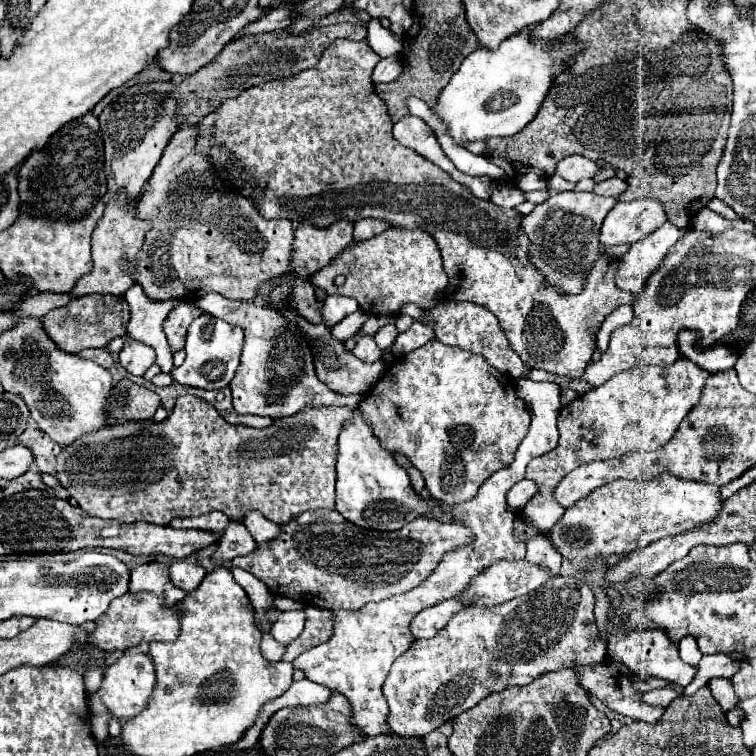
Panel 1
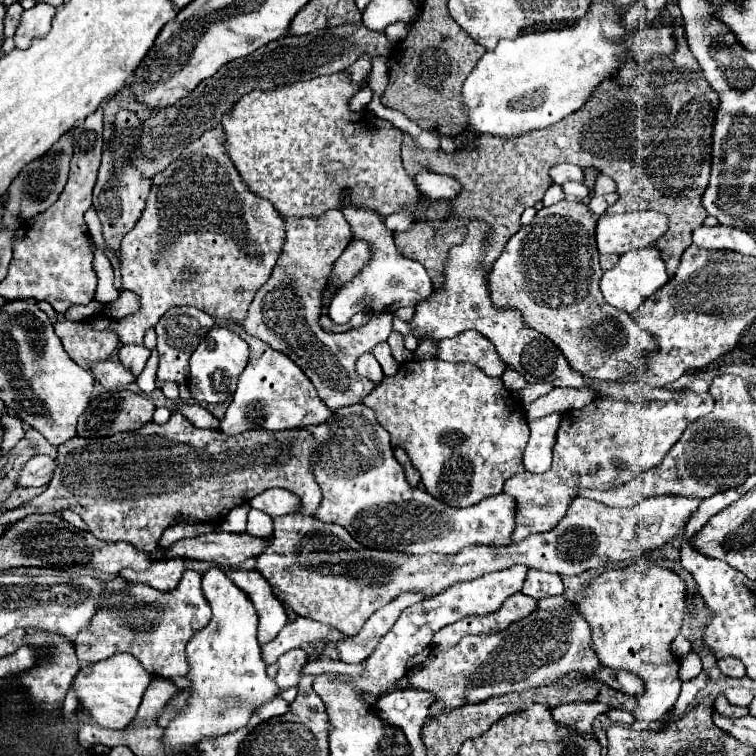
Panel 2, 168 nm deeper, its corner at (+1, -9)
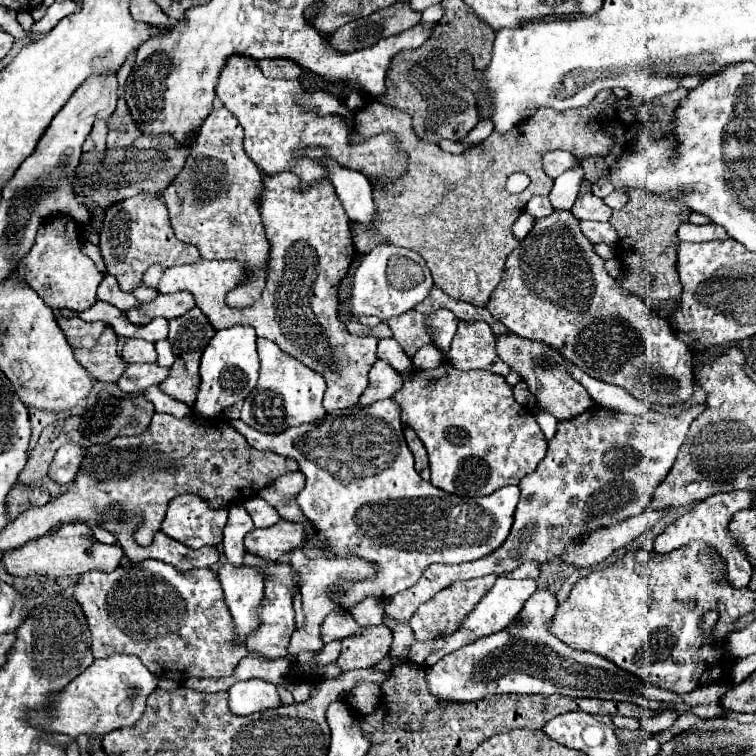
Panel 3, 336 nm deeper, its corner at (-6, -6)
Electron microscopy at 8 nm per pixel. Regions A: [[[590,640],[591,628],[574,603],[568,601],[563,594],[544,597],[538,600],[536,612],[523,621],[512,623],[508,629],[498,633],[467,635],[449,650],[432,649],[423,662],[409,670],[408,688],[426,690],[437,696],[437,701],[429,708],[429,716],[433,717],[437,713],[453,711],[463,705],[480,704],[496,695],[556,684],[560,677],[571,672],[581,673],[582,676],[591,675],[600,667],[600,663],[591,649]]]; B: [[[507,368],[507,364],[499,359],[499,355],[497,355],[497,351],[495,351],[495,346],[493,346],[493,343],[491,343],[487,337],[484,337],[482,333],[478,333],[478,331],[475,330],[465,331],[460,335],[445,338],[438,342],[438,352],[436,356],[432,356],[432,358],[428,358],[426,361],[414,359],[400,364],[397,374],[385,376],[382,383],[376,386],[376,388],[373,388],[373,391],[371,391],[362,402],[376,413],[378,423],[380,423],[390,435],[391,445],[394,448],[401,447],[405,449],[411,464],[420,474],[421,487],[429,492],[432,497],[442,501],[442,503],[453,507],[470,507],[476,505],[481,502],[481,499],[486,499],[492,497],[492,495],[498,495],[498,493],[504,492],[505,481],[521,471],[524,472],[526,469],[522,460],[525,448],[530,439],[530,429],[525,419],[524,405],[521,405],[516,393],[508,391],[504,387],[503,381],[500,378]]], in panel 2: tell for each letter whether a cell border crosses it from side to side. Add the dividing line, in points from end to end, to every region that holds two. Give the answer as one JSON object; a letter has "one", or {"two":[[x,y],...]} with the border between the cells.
{"A":"one","B":{"two":[[435,356],[451,362],[470,362],[478,366],[488,376],[499,378]]}}

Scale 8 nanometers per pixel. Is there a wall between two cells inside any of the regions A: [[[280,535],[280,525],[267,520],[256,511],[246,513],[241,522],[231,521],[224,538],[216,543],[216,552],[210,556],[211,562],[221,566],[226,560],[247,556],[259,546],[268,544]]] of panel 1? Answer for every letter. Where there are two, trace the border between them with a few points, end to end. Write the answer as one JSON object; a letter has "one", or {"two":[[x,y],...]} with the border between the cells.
{"A":{"two":[[243,521],[242,523],[247,532],[258,544]]}}

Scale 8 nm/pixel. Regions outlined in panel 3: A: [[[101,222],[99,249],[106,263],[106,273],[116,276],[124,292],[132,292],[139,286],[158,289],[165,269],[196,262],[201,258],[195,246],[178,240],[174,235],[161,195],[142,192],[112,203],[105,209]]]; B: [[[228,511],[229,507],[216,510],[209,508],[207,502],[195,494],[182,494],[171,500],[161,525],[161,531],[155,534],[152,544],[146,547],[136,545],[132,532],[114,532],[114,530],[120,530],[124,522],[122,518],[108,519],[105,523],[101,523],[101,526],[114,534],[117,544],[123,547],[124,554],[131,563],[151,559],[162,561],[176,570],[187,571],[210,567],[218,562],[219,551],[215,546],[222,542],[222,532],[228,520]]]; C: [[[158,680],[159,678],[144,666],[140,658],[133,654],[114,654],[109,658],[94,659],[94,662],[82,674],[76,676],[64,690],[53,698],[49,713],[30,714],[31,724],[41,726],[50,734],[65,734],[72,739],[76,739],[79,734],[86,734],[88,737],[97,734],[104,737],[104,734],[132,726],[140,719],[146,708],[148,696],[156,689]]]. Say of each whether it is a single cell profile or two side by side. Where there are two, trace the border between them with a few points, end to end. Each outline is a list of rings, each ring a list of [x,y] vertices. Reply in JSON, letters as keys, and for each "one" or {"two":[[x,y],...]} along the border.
{"A":{"two":[[165,268],[159,262],[153,262],[142,273],[140,278],[141,285]]},"B":{"two":[[160,531],[192,548],[197,549],[203,545],[214,547]]},"C":"one"}

